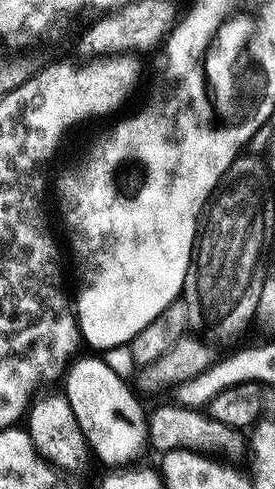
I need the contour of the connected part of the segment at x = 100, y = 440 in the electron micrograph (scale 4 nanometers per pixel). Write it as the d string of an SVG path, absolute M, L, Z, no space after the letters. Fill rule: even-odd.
M100 355L82 356L72 359L61 385L73 410L73 418L77 418L81 434L85 434L90 455L103 464L111 464L107 466L115 470L134 465L143 447L146 449L149 444L145 408L143 412L129 384L114 373Z

